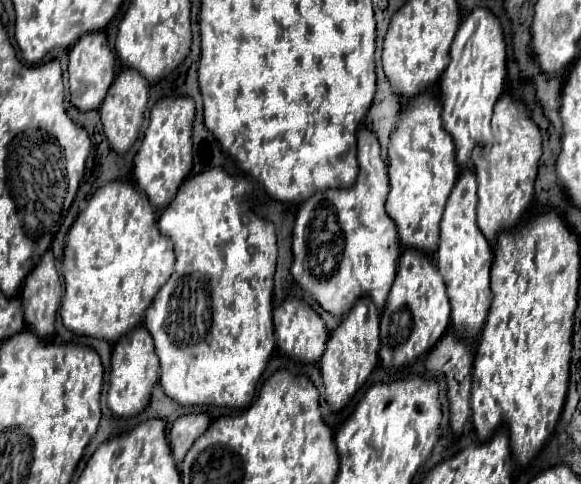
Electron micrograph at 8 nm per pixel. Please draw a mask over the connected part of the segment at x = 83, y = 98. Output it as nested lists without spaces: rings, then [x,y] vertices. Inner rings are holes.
[[[92,31],[84,33],[70,49],[70,67],[68,67],[68,83],[70,83],[70,101],[78,109],[98,109],[104,101],[104,95],[114,79],[114,67],[116,67],[116,55],[108,47],[108,39],[104,31]]]

